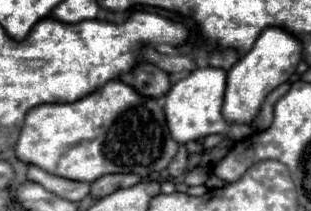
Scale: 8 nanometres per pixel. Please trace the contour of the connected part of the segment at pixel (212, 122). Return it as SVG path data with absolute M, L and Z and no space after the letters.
M203 67L203 69L195 69L189 77L177 81L177 83L169 89L169 93L165 95L167 127L169 127L169 131L171 131L171 137L175 137L175 141L177 141L179 145L185 145L187 141L203 139L203 137L213 135L213 133L225 133L225 135L229 135L233 141L243 141L245 137L251 135L251 131L233 131L235 127L229 125L229 123L223 119L223 115L221 115L225 77L227 77L227 73L225 73L223 69Z

